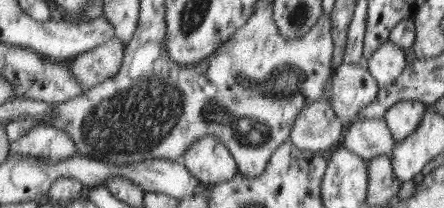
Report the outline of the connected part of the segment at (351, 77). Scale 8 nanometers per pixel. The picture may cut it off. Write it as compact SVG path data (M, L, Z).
M344 62L334 70L331 83L329 104L345 124L353 122L356 114L374 102L380 89L367 68Z

